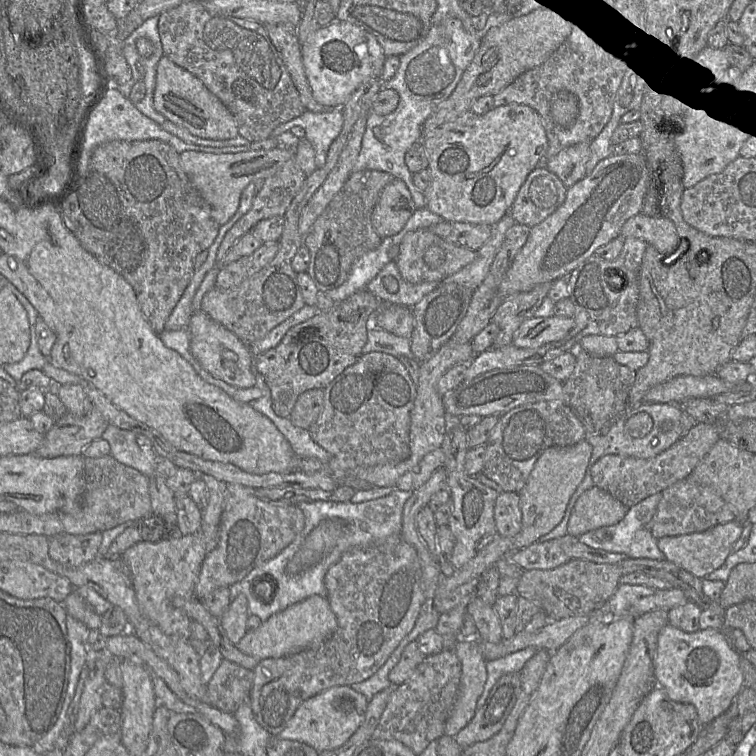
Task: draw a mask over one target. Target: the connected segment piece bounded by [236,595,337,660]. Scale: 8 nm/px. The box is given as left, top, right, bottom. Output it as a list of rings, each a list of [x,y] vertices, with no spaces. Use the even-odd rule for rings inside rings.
[[[313,595],[272,615],[257,629],[248,631],[236,647],[260,660],[280,658],[304,650],[316,649],[326,642],[337,629],[337,618],[326,597]]]

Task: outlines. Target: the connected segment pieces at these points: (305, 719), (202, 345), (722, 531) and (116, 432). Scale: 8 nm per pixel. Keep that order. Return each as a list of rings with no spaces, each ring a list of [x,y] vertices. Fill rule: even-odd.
[[[335,686],[302,702],[279,737],[306,743],[318,753],[344,745],[365,719],[366,697],[351,686]]]
[[[203,310],[191,315],[188,332],[190,351],[203,369],[238,389],[251,388],[256,385],[256,378],[252,372],[255,358],[250,348],[236,334],[213,320]]]
[[[739,520],[716,525],[709,530],[678,536],[666,536],[658,540],[658,548],[665,559],[683,568],[694,576],[704,579],[721,567],[733,551],[733,546],[742,534],[744,522]]]
[[[109,424],[102,438],[110,444],[110,455],[115,460],[138,470],[147,477],[155,474],[159,456],[152,446],[139,446],[135,432]]]

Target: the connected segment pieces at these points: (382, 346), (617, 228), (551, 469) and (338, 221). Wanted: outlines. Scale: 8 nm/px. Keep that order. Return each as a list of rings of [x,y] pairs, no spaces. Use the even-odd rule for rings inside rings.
[[[373,324],[368,329],[368,339],[362,349],[363,354],[369,352],[383,352],[396,358],[402,356],[414,357],[411,351],[410,338],[397,336]]]
[[[614,146],[613,154],[600,160],[596,165],[596,167],[590,173],[588,173],[584,178],[577,181],[575,184],[573,184],[571,187],[568,188],[564,202],[552,214],[550,214],[546,219],[544,219],[539,224],[531,227],[526,243],[514,258],[511,266],[507,270],[499,286],[499,293],[501,297],[503,299],[506,299],[507,297],[513,294],[530,291],[541,283],[553,282],[561,277],[567,277],[570,274],[570,272],[574,270],[580,263],[582,263],[591,255],[595,254],[596,249],[607,244],[614,238],[621,235],[622,226],[629,218],[642,212],[644,198],[651,182],[652,182],[652,173],[647,165],[645,156],[642,152],[638,154],[617,154],[615,153],[615,146]]]
[[[586,439],[571,446],[552,446],[543,451],[525,485],[519,491],[522,513],[522,525],[519,533],[515,536],[497,535],[463,567],[455,569],[450,577],[441,576],[440,572],[439,584],[433,599],[445,599],[457,587],[472,579],[480,578],[505,553],[512,553],[529,546],[553,530],[562,521],[570,498],[585,477],[592,451],[593,447]]]
[[[378,170],[351,173],[304,236],[303,245],[310,252],[306,272],[319,291],[327,292],[342,285],[353,263],[364,253],[376,249],[381,244],[382,238],[372,225],[372,213],[382,190],[393,178],[391,174]]]

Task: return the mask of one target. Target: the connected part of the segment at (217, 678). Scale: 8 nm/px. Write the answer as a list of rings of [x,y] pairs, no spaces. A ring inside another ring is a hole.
[[[223,659],[206,685],[209,704],[226,713],[235,713],[250,696],[254,670]]]

